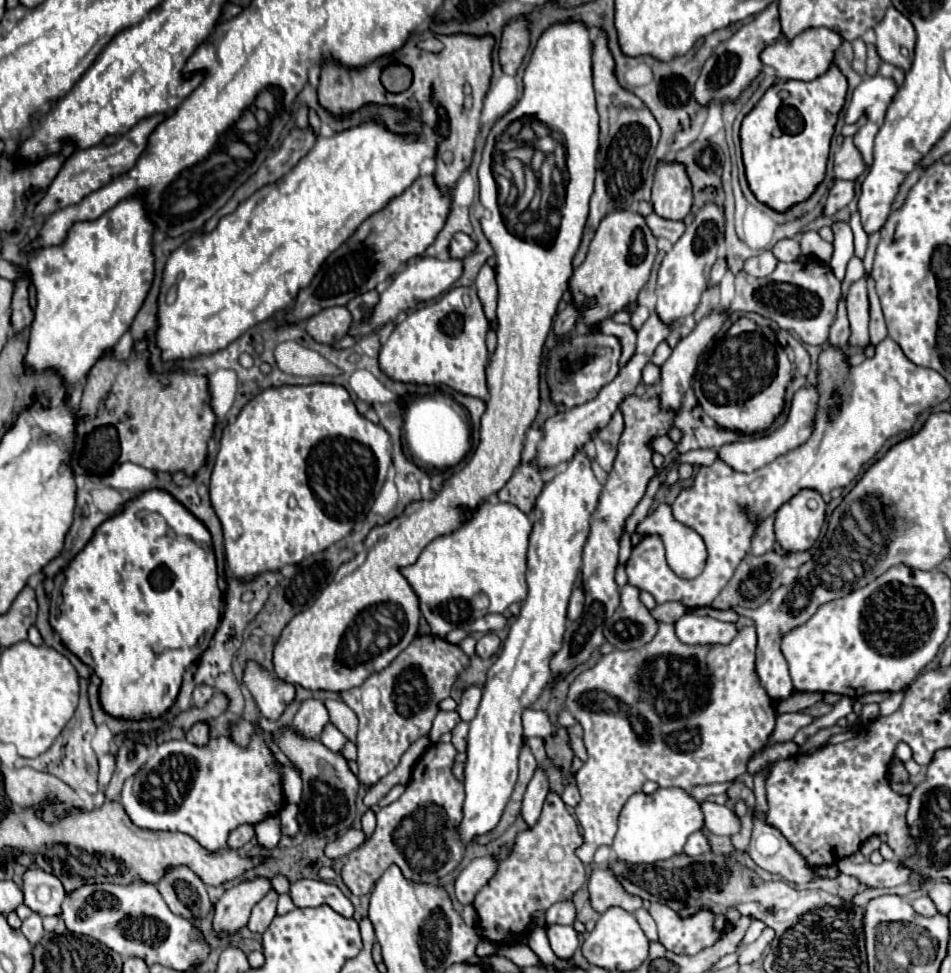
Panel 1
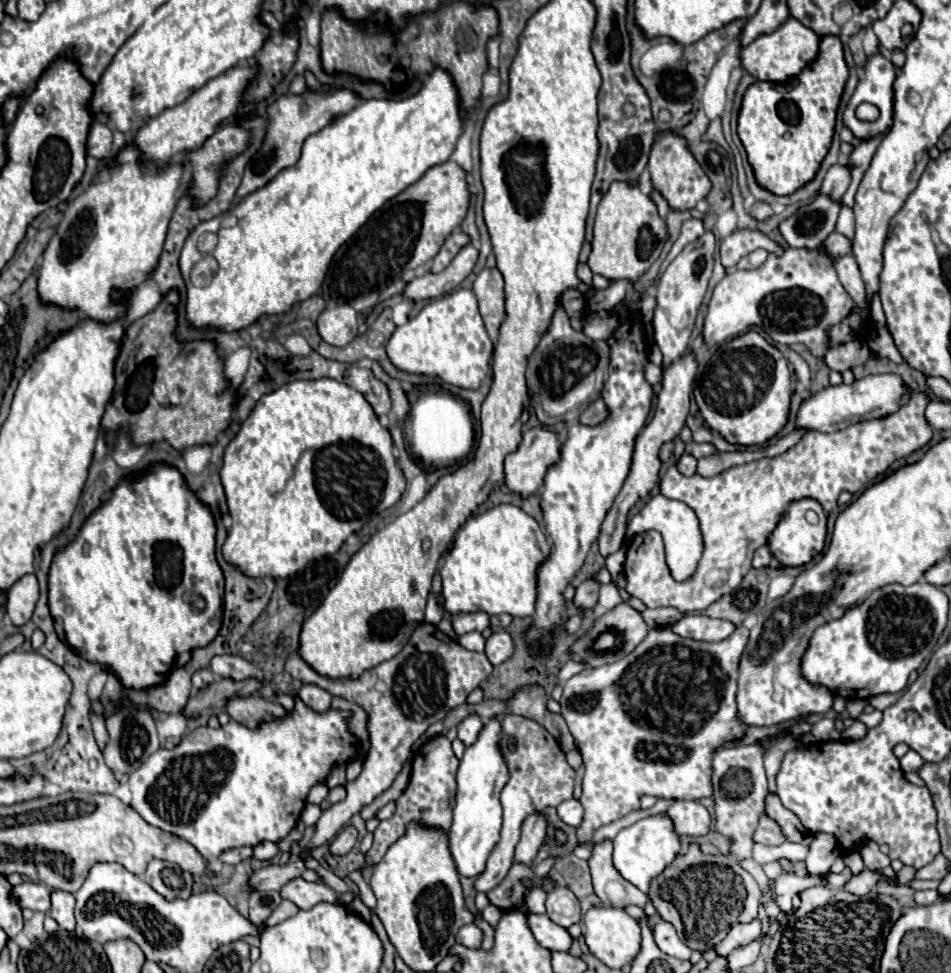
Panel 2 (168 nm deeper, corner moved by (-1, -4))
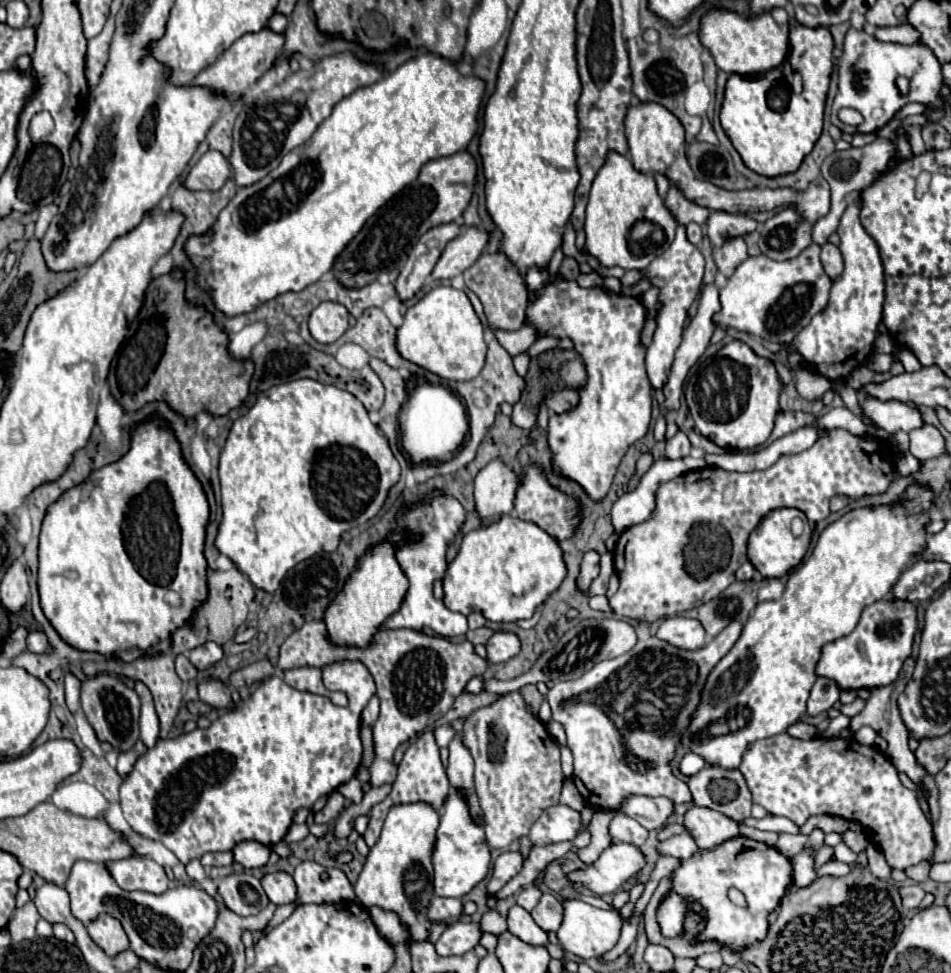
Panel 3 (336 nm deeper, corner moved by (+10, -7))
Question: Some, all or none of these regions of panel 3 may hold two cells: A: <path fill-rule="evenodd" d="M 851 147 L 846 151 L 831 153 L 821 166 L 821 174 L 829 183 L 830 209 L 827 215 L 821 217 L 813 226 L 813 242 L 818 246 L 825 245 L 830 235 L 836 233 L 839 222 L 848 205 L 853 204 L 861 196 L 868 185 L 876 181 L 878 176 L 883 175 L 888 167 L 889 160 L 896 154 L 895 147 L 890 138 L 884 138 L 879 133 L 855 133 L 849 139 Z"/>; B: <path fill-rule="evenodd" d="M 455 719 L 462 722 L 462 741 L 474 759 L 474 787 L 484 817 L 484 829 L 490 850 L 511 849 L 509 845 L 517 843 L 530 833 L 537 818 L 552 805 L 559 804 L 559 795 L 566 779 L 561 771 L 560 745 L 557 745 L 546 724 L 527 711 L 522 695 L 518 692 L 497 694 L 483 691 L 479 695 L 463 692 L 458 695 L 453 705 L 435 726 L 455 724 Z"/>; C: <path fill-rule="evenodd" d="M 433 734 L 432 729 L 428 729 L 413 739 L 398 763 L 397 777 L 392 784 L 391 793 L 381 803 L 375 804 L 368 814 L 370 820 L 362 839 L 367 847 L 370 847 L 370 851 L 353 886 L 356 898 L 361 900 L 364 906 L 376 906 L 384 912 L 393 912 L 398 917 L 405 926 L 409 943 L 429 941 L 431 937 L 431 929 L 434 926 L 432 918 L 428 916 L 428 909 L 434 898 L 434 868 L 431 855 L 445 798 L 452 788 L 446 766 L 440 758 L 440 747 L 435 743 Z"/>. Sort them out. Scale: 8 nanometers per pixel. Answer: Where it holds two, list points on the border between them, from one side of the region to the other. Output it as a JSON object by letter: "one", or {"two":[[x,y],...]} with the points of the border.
{"A":{"two":[[880,136],[863,146],[851,146]]},"B":{"two":[[503,695],[487,706],[477,708],[461,721]]},"C":{"two":[[440,813],[422,801],[396,804],[386,814],[379,838],[370,848]]}}

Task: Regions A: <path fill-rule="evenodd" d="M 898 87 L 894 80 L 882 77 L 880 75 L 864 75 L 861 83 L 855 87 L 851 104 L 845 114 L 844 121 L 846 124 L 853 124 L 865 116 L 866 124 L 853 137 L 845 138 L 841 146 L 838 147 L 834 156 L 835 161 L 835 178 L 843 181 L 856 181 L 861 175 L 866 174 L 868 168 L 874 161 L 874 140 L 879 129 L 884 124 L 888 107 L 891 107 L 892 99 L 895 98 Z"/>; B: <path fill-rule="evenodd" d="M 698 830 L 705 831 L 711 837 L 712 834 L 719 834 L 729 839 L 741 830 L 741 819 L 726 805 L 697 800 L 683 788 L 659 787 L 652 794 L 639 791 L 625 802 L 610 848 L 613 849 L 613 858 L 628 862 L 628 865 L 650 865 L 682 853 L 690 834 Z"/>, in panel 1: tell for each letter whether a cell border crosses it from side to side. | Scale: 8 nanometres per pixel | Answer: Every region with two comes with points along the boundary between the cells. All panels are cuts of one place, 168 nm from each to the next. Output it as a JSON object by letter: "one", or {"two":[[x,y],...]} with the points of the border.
{"A":{"two":[[853,137],[854,146],[862,155],[862,160],[867,169]]},"B":{"two":[[703,801],[701,808],[704,830]]}}

